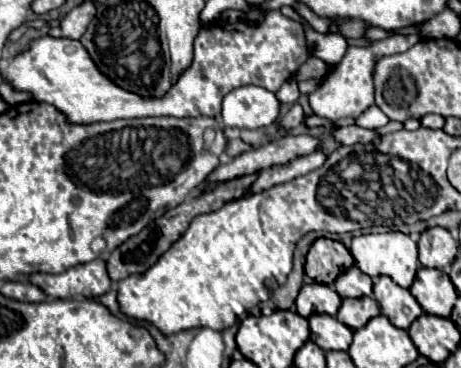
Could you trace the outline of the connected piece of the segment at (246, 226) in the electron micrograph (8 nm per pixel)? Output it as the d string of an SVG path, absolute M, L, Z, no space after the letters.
M305 174L305 176L295 178L295 180L291 180L291 182L277 184L277 186L273 186L273 188L269 188L269 190L263 190L263 192L249 194L249 196L243 196L243 198L239 198L239 200L227 202L227 204L223 204L223 206L221 206L219 210L215 210L215 212L195 216L195 220L191 222L189 230L187 230L187 232L185 232L185 234L183 234L183 236L181 236L181 238L179 238L179 240L171 246L171 250L169 250L169 252L165 252L165 254L159 258L159 262L157 262L153 268L149 268L145 274L139 274L139 276L129 276L129 278L119 280L119 296L117 296L117 300L119 300L121 312L123 312L123 314L127 314L127 316L131 316L131 318L137 318L137 320L147 320L147 322L155 324L155 326L157 326L163 334L175 334L175 332L181 332L181 330L191 330L191 328L199 328L199 326L209 326L209 328L215 328L215 330L224 330L229 328L229 326L233 326L233 318L238 320L241 315L239 312L245 313L249 309L253 308L253 306L257 306L259 302L269 300L271 292L273 292L275 288L279 288L279 286L283 286L283 284L287 282L287 276L289 276L289 272L291 272L291 262L293 262L293 248L295 248L297 240L301 240L307 232L331 232L331 234L345 234L345 232L353 232L353 230L361 228L361 224L359 224L359 222L353 222L353 220L347 220L347 218L335 218L333 214L329 214L329 212L321 206L321 202L319 202L317 198L309 196L309 194L317 194L317 190L315 190L315 192L311 192L309 188L311 188L311 186L309 186L309 174Z

